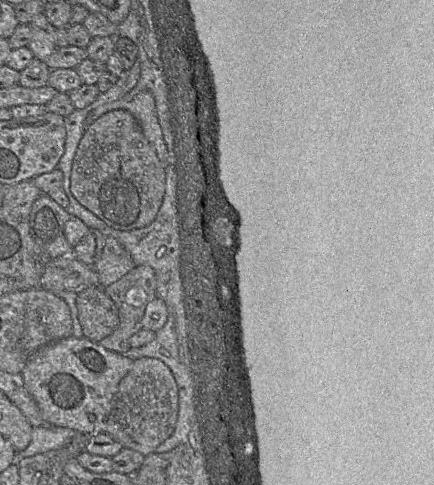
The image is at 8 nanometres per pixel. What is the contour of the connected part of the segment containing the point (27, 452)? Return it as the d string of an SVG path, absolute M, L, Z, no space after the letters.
M55 425L33 427L31 441L26 449L17 453L17 460L60 449L66 446L75 434L76 432L70 428Z

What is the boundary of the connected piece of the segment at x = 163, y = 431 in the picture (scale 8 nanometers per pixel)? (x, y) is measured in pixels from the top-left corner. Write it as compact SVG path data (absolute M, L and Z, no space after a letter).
M142 357L133 360L127 374L121 379L111 411L101 430L122 447L143 456L154 453L173 432L178 414L178 393L169 368L160 360Z

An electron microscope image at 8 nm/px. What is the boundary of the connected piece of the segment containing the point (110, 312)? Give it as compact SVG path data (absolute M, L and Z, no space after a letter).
M100 286L77 291L76 305L83 336L93 342L109 336L119 324L117 307Z

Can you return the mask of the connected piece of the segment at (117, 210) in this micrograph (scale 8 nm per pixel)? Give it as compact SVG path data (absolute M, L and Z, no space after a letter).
M111 110L86 128L73 159L70 190L106 226L129 231L149 225L161 206L165 185L165 166L128 111Z

